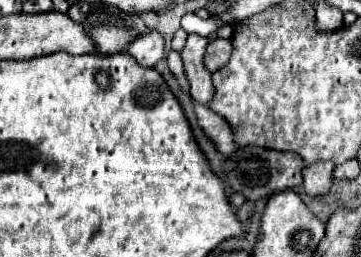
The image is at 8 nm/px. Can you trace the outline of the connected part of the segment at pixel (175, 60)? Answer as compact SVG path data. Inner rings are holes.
M170 51L170 53L168 53L168 67L170 67L170 71L176 75L176 79L180 81L180 85L184 87L184 91L188 91L188 83L186 83L186 79L184 79L184 67L182 67L180 53L176 53L176 51Z

